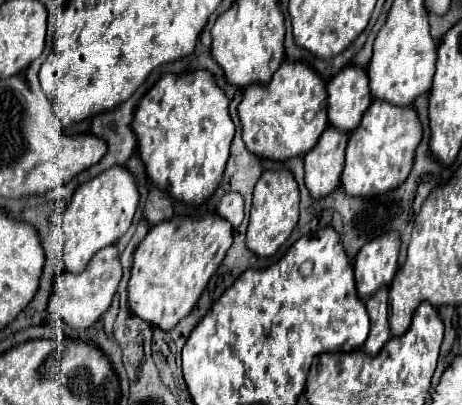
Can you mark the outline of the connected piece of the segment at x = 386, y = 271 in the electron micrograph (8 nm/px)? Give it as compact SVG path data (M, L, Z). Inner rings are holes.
M389 231L367 241L355 257L355 287L361 299L373 295L379 287L387 287L397 273L399 233Z

